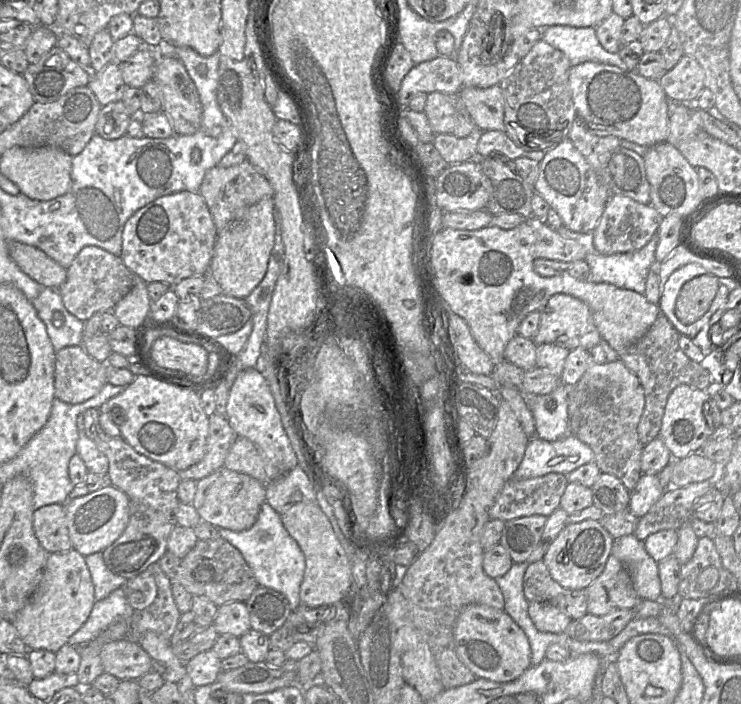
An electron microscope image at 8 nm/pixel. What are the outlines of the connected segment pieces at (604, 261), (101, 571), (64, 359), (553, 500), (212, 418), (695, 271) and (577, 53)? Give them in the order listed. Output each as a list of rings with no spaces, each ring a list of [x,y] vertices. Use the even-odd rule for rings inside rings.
[[[564,225],[560,226],[555,230],[562,237],[574,239],[585,248],[585,261],[587,262],[590,268],[590,274],[587,280],[590,282],[610,283],[617,287],[633,290],[640,294],[643,294],[646,286],[646,277],[650,267],[654,264],[659,264],[656,262],[655,259],[655,250],[658,244],[657,232],[642,248],[638,250],[604,255],[599,253],[594,248],[593,230],[586,233],[579,233],[568,229]]]
[[[102,552],[85,556],[85,562],[94,586],[95,602],[106,598],[111,592],[125,585],[127,579],[115,575],[106,567]]]
[[[68,346],[55,353],[54,395],[69,404],[83,403],[107,383],[108,365],[90,357],[83,346]]]
[[[561,473],[520,481],[510,478],[489,509],[489,517],[503,521],[531,515],[547,517],[560,508],[567,483],[566,475]]]
[[[214,412],[208,416],[208,422],[205,454],[198,463],[178,471],[180,479],[198,481],[224,466],[225,458],[238,435],[230,426],[226,416]]]
[[[688,263],[674,270],[664,284],[661,296],[658,302],[660,313],[663,314],[669,322],[675,318],[681,322],[675,314],[675,302],[681,287],[692,279],[701,274],[710,273],[705,267],[698,263]]]
[[[549,26],[544,29],[541,39],[562,51],[572,66],[593,61],[631,71],[618,53],[608,52],[602,47],[593,27]]]

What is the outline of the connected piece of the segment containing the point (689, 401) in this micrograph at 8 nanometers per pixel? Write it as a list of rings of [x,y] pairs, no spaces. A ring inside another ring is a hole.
[[[686,384],[675,387],[668,396],[662,417],[659,437],[663,440],[674,460],[699,452],[707,438],[721,425],[721,410],[706,390]]]

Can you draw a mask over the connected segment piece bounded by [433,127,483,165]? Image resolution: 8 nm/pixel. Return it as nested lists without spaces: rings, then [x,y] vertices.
[[[476,127],[465,138],[457,138],[453,134],[436,134],[433,144],[448,164],[460,164],[477,156],[477,145],[482,132]]]

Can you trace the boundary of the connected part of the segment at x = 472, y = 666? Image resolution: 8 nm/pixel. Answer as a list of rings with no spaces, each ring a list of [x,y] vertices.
[[[482,604],[465,606],[455,623],[455,652],[476,678],[507,683],[516,680],[531,666],[531,648],[527,636],[503,610]]]

